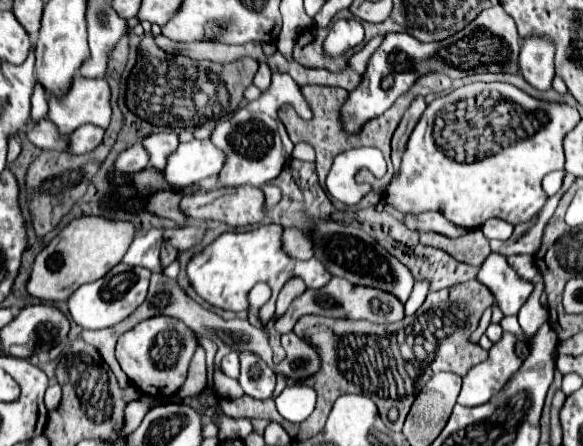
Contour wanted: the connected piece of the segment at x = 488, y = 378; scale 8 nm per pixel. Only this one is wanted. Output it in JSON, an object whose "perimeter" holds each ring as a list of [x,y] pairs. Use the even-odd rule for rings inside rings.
{"perimeter":[[[504,333],[498,343],[490,349],[490,357],[484,363],[478,363],[468,371],[458,395],[458,403],[464,407],[476,407],[488,403],[506,381],[520,369],[522,361],[514,353],[516,337]]]}

